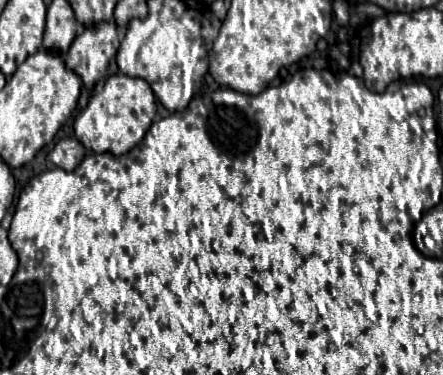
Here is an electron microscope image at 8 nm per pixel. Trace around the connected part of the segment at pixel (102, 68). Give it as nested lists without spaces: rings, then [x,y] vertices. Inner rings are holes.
[[[103,21],[95,27],[87,27],[83,35],[77,35],[67,57],[65,65],[75,71],[85,87],[93,87],[107,73],[109,59],[115,57],[121,45],[119,27],[115,21]]]

